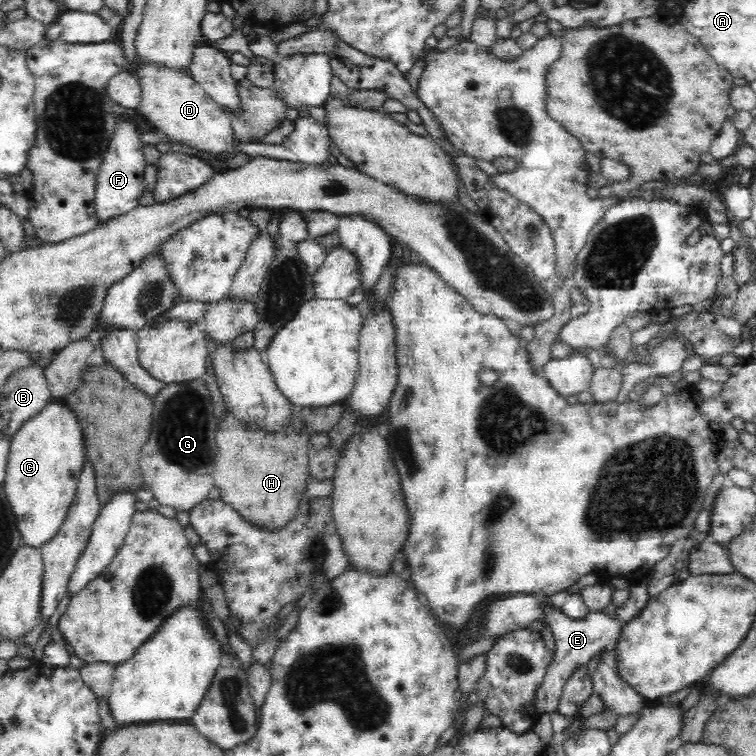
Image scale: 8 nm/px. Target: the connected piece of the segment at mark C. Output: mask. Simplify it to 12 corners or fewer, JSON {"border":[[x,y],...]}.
{"border":[[53,401],[11,438],[2,485],[41,551],[74,500],[85,453]]}

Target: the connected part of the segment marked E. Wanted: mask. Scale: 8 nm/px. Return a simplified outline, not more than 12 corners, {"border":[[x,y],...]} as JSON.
{"border":[[632,586],[614,616],[566,618],[558,599],[536,595],[556,642],[536,692],[539,714],[557,710],[568,673],[614,647],[651,597]]}

